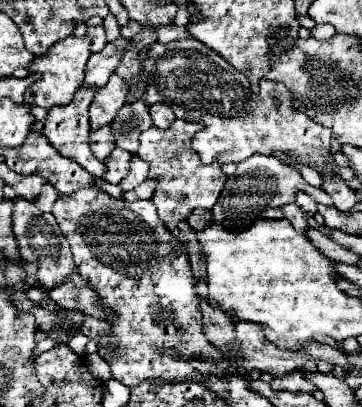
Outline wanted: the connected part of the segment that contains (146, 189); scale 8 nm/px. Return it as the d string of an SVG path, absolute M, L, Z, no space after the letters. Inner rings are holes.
M145 180L145 182L139 184L137 188L133 188L133 190L129 190L129 192L123 192L123 200L127 200L127 202L151 200L155 186L157 186L157 180Z

